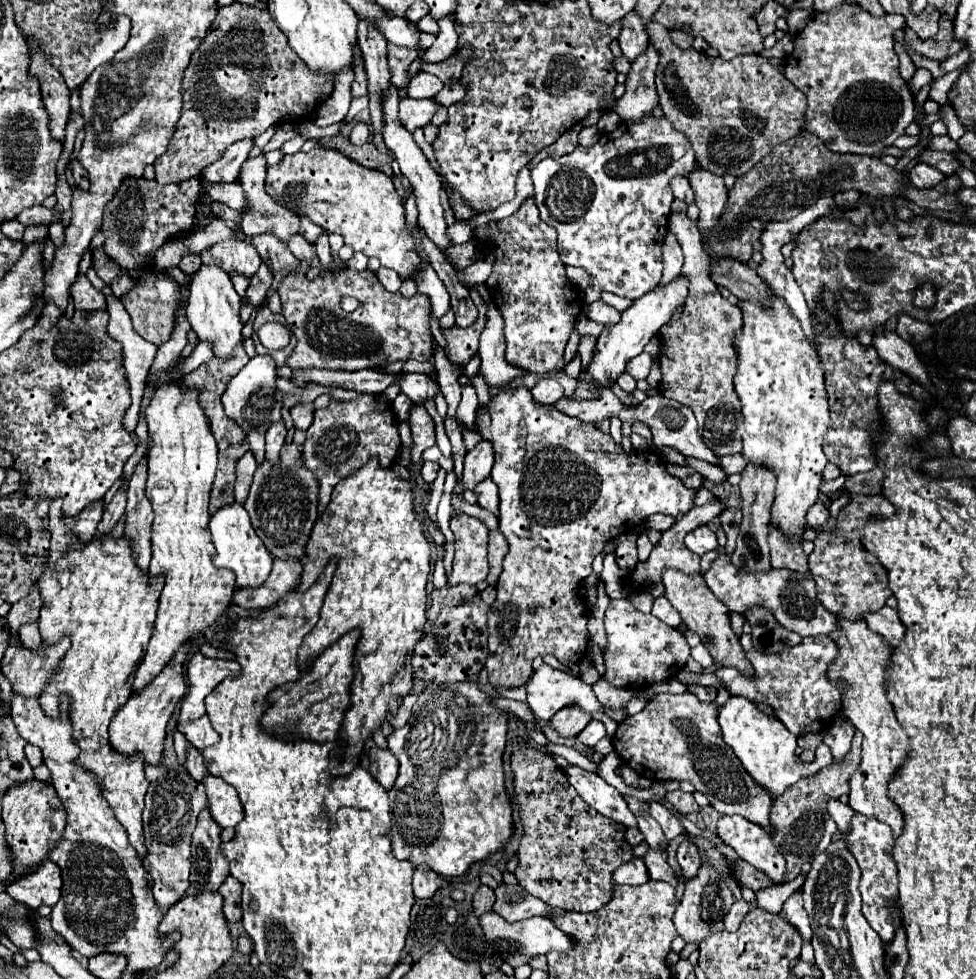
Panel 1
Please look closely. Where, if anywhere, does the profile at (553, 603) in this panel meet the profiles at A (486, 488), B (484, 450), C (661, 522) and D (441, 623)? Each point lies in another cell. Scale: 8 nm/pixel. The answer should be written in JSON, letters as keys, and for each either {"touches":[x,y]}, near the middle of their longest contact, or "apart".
{"A":{"touches":[498,494]},"B":{"touches":[493,454]},"C":{"touches":[660,513]},"D":{"touches":[488,636]}}

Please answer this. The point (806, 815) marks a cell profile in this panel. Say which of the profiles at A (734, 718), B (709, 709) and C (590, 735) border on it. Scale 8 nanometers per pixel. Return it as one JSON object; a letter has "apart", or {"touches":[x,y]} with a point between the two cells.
{"A":{"touches":[802,778]},"B":{"touches":[770,817]},"C":"apart"}

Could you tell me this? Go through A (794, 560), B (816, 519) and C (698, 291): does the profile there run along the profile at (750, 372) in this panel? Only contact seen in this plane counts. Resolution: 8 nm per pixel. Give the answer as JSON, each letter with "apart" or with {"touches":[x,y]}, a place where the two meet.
{"A":{"touches":[787,537]},"B":{"touches":[807,511]},"C":{"touches":[735,373]}}

